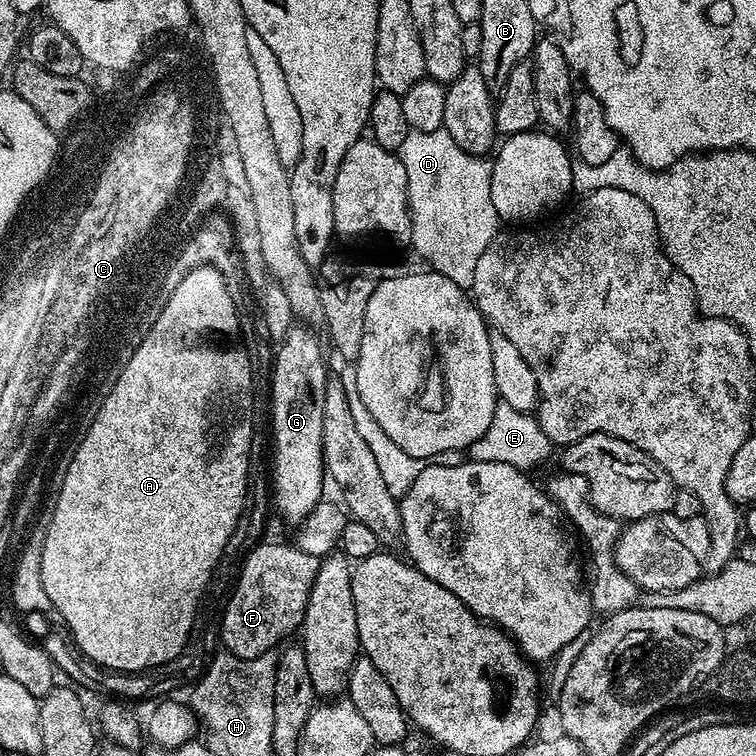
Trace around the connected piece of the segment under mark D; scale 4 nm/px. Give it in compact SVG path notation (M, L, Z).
M439 128L436 131L409 131L408 136L400 149L398 149L400 161L406 170L407 180L407 198L408 208L411 214L411 238L409 245L414 246L417 254L424 260L428 260L427 264L433 271L442 273L444 277L450 278L455 285L465 290L470 290L474 282L475 267L478 266L478 259L482 256L482 252L493 241L500 232L500 219L494 208L493 198L490 193L490 178L492 177L492 166L489 159L476 157L466 154L464 150L452 138L448 131Z

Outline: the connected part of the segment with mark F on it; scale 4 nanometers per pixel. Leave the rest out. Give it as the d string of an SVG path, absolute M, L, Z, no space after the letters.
M261 542L239 565L240 577L237 578L236 585L232 588L232 597L220 616L218 640L240 660L271 653L277 645L287 641L287 636L291 632L293 635L304 620L310 586L314 586L321 557L311 556L291 543L288 544Z

